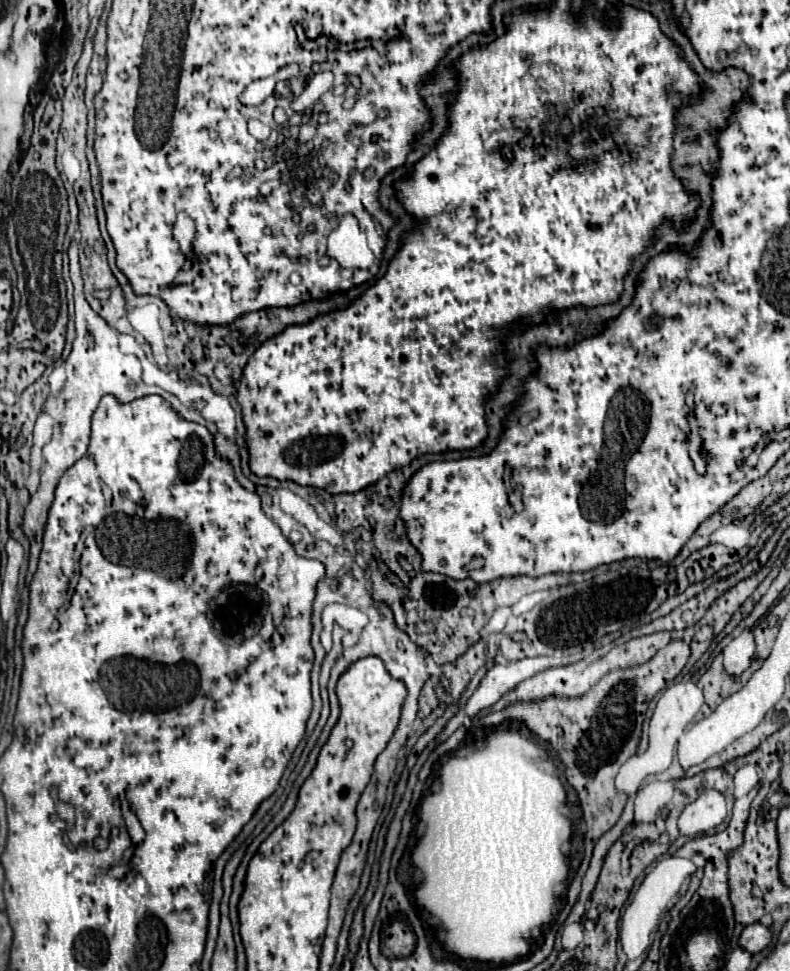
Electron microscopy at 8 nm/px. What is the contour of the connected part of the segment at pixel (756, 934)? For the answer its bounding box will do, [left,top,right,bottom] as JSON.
[738,924,770,954]

